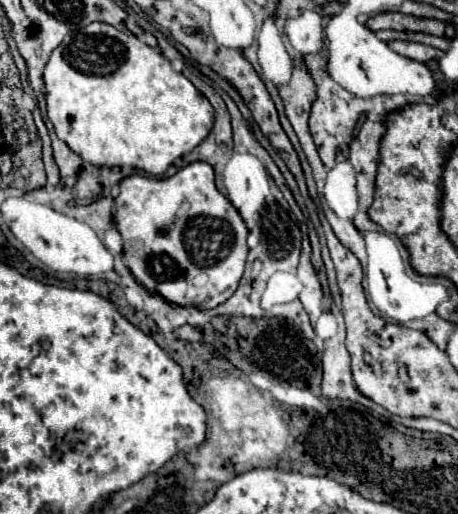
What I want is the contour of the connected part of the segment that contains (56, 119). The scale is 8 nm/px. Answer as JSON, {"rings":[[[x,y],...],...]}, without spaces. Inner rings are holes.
{"rings":[[[92,22],[64,38],[46,64],[44,84],[48,118],[54,124],[56,136],[94,166],[132,166],[160,176],[176,158],[194,150],[210,134],[210,126],[214,126],[214,108],[208,98],[188,78],[174,72],[160,50],[104,22]]]}

